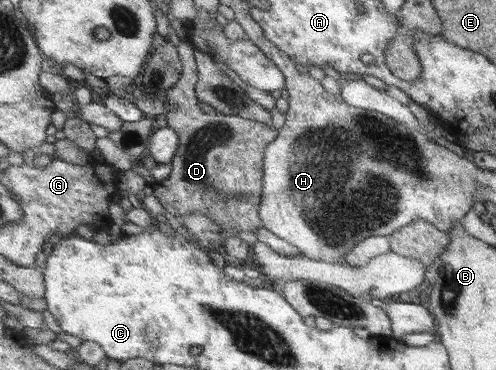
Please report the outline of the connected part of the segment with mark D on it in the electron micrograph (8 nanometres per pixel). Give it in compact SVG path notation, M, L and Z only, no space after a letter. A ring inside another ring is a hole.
M181 41L177 46L179 59L183 61L181 79L168 89L162 96L167 108L174 105L173 112L166 112L168 125L180 133L180 148L172 164L169 179L156 182L153 186L153 195L160 201L162 207L176 217L191 216L195 212L209 214L217 224L229 232L255 231L262 225L260 207L265 187L265 153L266 149L275 140L279 132L269 124L259 123L257 120L243 116L226 115L217 112L209 115L206 108L201 109L201 101L197 100L194 91L197 81L197 57L193 56L192 44Z

